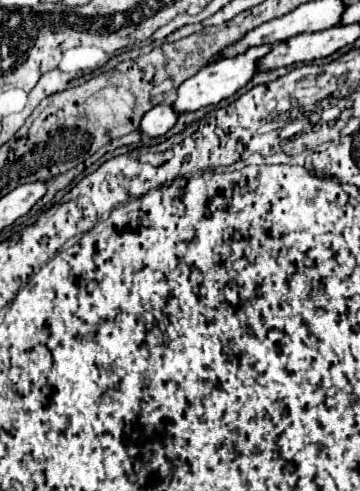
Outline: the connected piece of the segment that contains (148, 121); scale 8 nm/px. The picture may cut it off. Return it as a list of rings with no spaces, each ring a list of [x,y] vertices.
[[[157,105],[155,109],[147,111],[143,115],[143,121],[139,123],[141,135],[147,137],[163,137],[177,121],[177,113],[171,109],[171,105]]]

